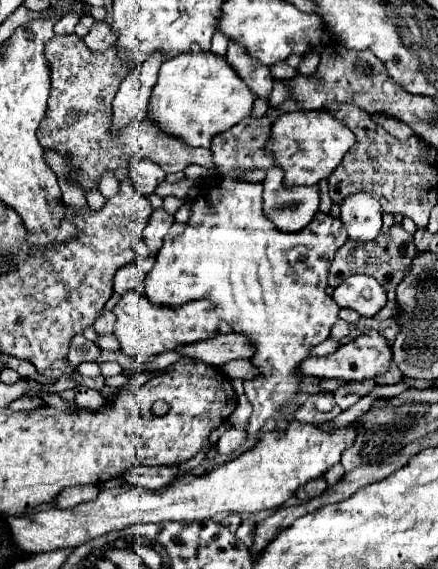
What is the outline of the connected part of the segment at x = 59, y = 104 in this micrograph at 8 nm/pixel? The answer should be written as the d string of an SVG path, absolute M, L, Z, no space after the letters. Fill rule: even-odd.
M75 33L71 35L55 35L47 47L45 55L51 65L51 95L45 119L37 129L37 137L41 147L53 147L55 151L67 153L77 165L81 173L73 173L73 179L87 191L89 187L97 187L103 171L115 171L121 181L127 175L129 161L147 157L161 165L165 173L179 173L187 165L203 165L209 171L215 171L215 163L209 149L191 149L183 145L179 137L171 139L167 133L159 133L155 125L145 121L133 121L123 127L119 133L111 133L111 117L113 117L113 97L127 73L127 65L119 61L119 49L111 45L111 49L103 53L91 53L83 39Z

